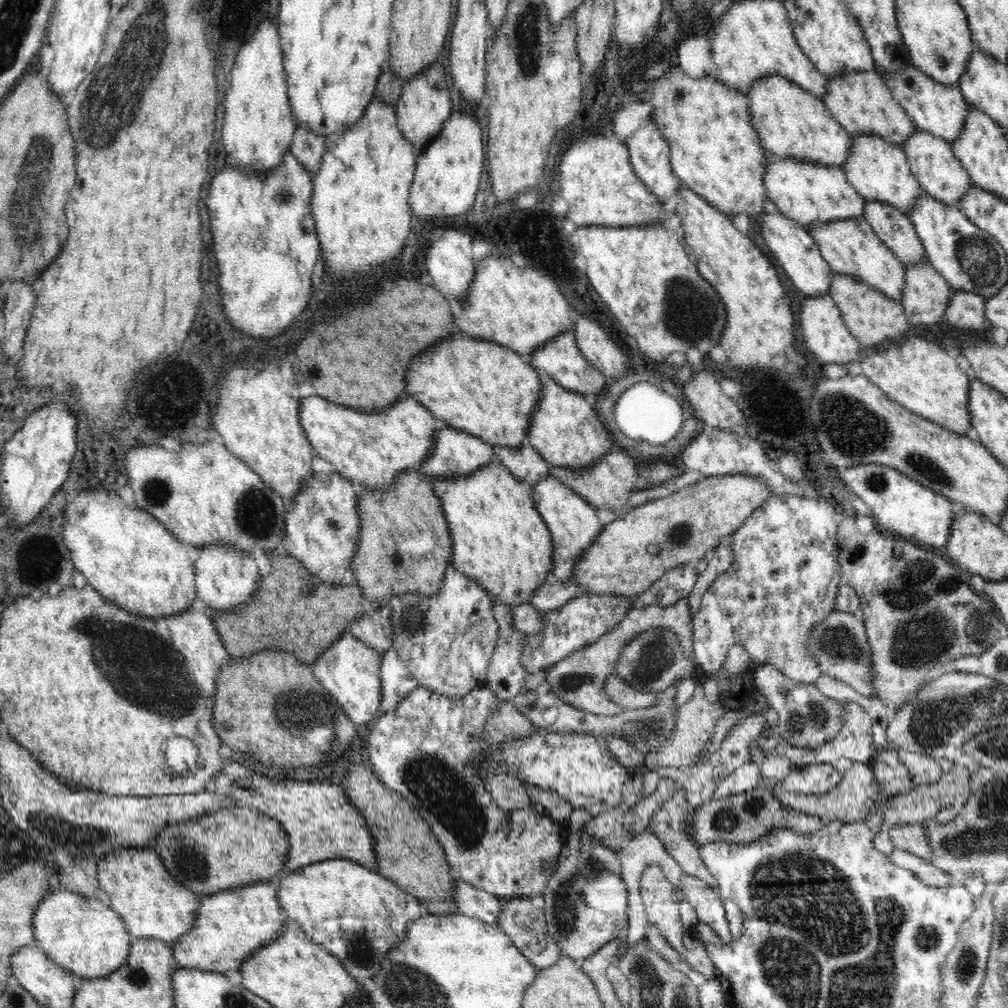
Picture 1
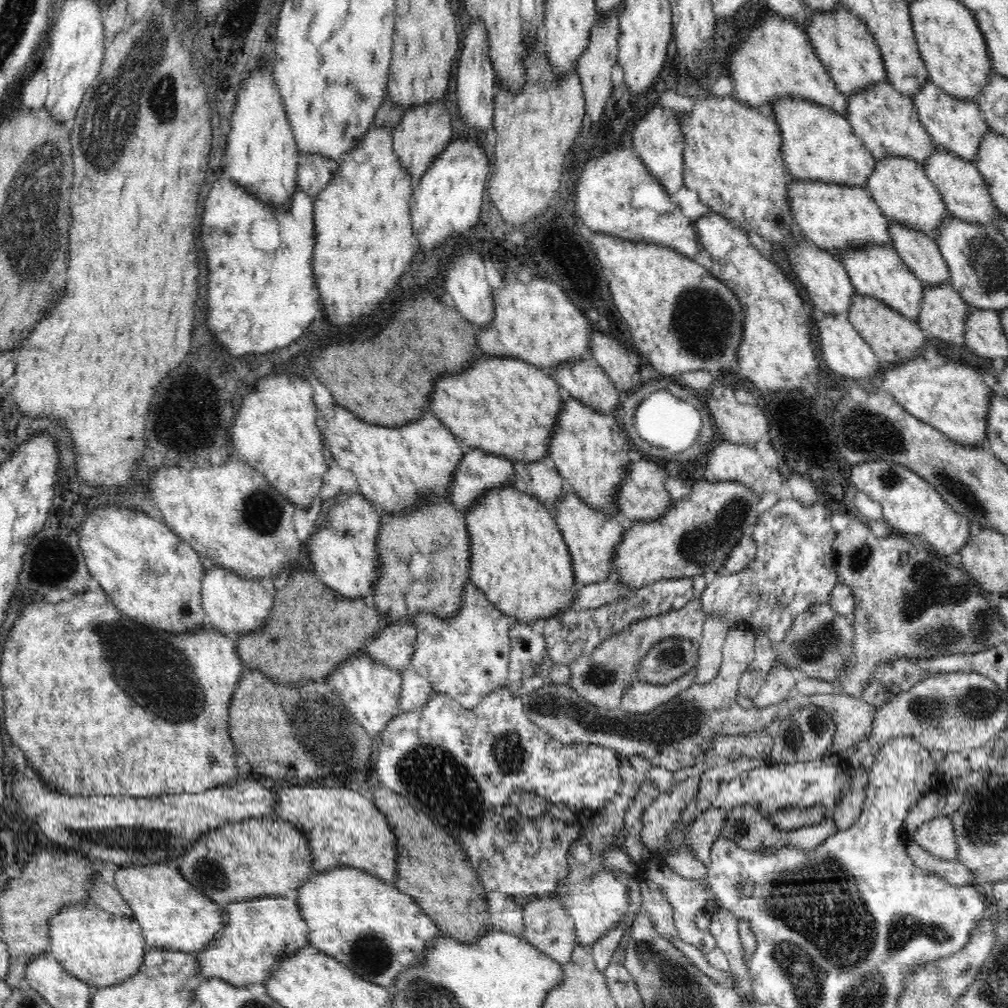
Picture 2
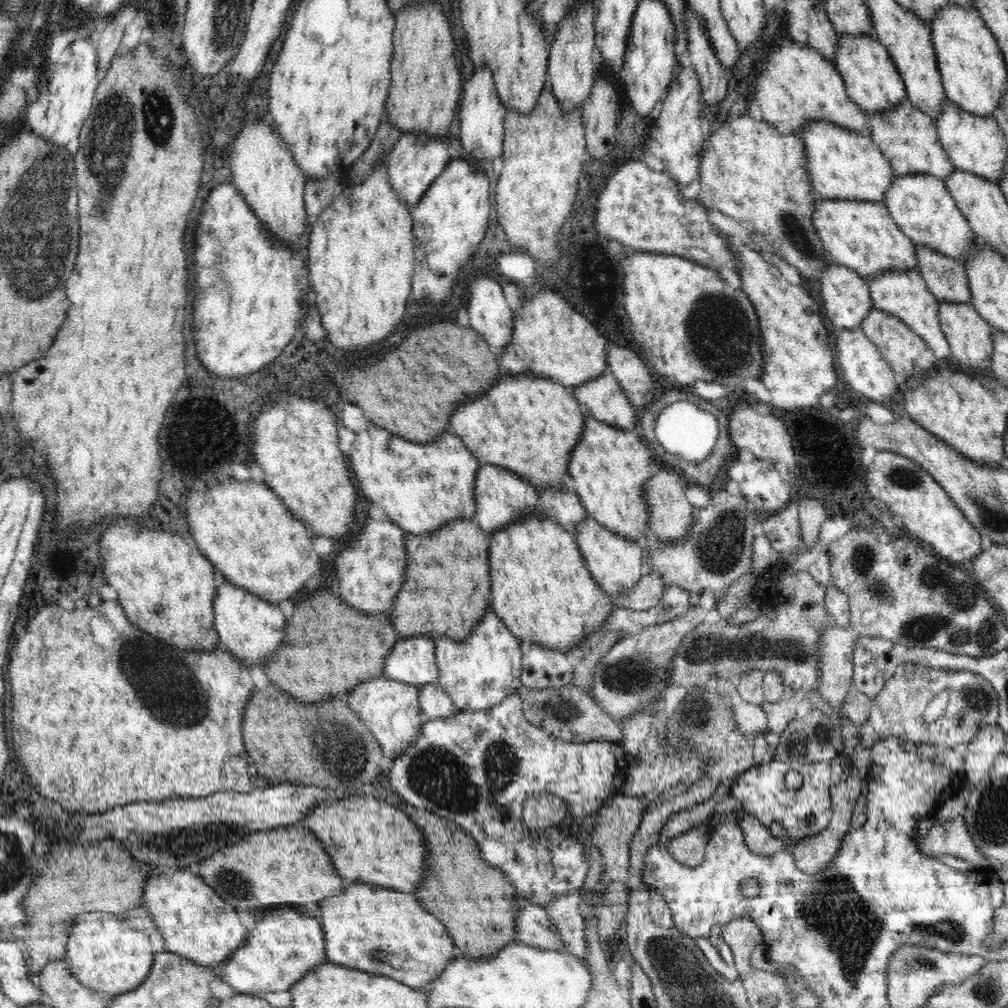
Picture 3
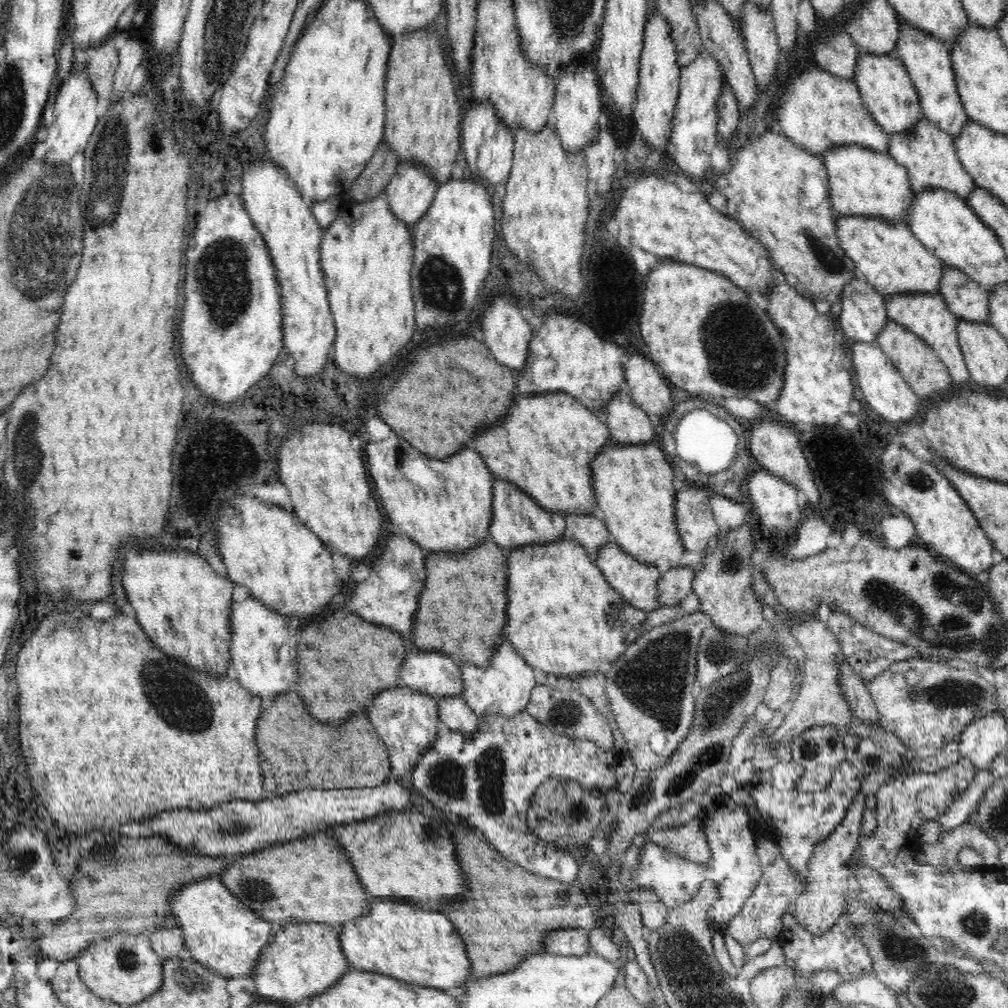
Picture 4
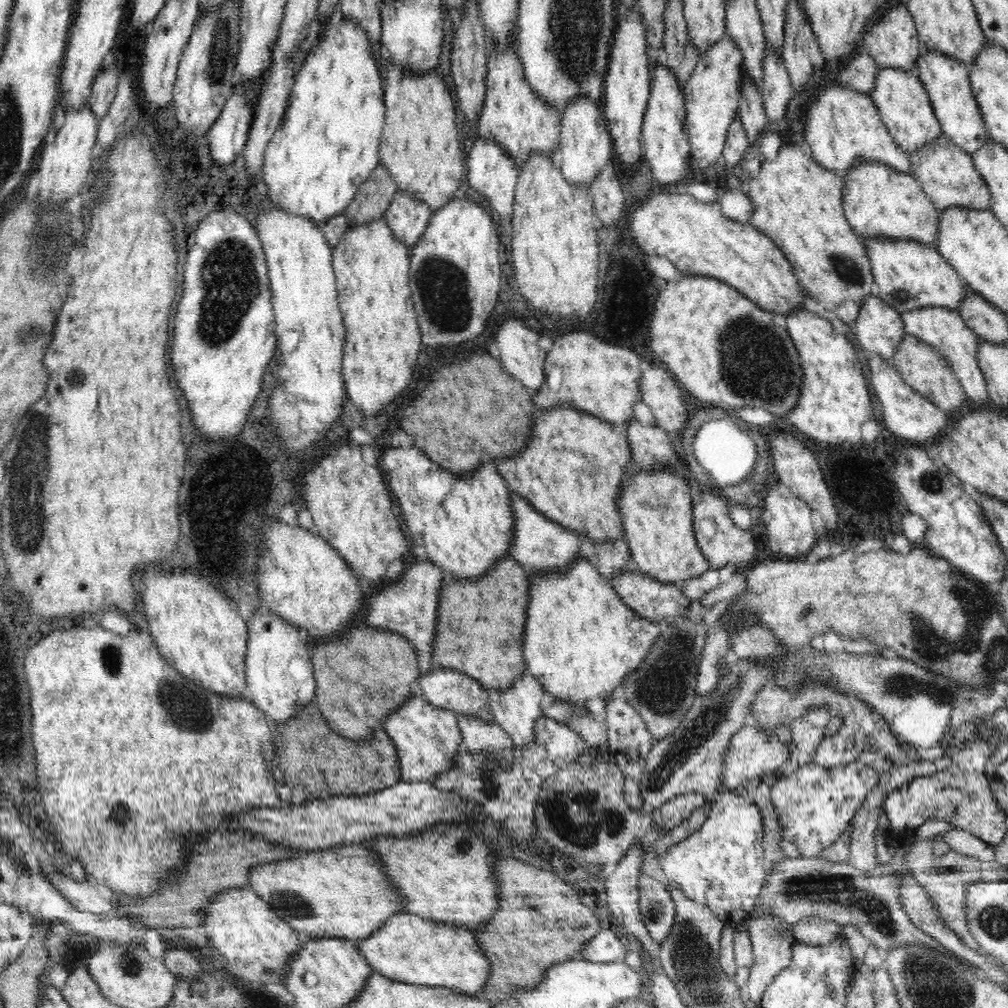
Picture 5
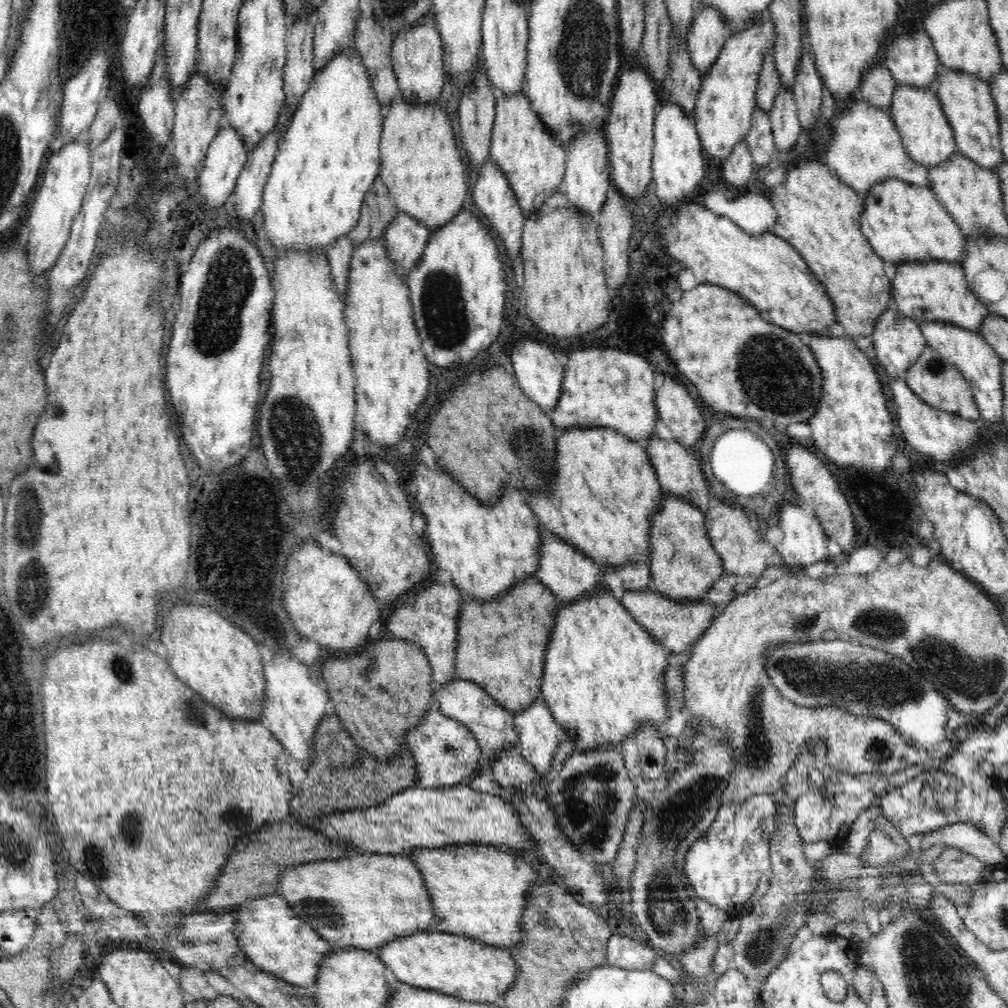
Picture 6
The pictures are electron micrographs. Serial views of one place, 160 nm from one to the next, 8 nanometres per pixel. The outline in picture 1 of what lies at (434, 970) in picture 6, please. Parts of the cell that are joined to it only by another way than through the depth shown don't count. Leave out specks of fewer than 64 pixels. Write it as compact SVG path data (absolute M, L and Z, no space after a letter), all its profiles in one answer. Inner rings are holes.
M333 858L313 862L302 869L283 875L279 884L277 900L290 921L297 922L312 942L322 945L336 958L348 958L348 954L360 954L362 958L370 958L372 964L368 966L374 975L380 972L384 955L404 940L407 923L422 917L420 903L415 896L403 891L384 875L348 859Z

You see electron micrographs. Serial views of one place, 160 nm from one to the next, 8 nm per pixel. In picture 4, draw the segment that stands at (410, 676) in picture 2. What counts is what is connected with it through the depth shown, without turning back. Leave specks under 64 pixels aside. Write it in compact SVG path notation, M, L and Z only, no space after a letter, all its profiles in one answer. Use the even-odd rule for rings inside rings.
M445 696L439 699L433 698L433 700L438 706L440 722L446 724L446 727L466 736L478 730L480 716L477 716L472 708L466 705L462 696Z

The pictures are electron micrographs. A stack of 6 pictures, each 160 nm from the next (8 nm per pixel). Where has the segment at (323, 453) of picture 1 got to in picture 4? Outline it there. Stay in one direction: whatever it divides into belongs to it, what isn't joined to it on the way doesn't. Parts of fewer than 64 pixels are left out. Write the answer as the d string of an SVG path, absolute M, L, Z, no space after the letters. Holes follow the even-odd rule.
M392 433L388 438L363 444L363 458L367 473L372 476L376 497L388 522L396 523L400 532L406 532L427 557L434 551L463 551L479 542L489 534L492 524L492 487L494 475L482 457L469 446L443 459L430 458L407 440Z

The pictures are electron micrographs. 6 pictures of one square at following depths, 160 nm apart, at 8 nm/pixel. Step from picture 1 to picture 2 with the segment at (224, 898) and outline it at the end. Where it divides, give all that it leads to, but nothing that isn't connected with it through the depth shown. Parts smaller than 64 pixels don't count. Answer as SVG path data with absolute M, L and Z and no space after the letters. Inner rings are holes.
M262 897L250 902L233 902L222 907L223 923L226 927L219 930L215 937L199 953L197 958L199 974L210 978L218 978L232 986L246 986L246 984L264 984L271 975L273 966L290 953L295 953L300 947L309 942L307 922L301 917L297 901L287 897Z

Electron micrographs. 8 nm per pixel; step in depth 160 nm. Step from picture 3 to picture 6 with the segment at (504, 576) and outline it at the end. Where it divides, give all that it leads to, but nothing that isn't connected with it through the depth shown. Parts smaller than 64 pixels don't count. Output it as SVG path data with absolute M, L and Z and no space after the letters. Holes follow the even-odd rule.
M600 587L594 589L585 595L580 595L578 598L567 603L561 603L557 608L555 616L555 625L549 634L549 641L544 657L544 674L542 675L541 693L542 699L549 707L553 718L559 725L560 729L566 730L571 736L571 742L575 742L575 749L580 751L592 750L596 748L620 748L620 742L624 742L628 736L636 734L640 730L638 722L650 722L653 728L659 732L659 735L664 739L667 735L663 731L664 726L670 725L670 707L666 701L665 682L662 678L665 677L665 668L667 667L667 652L664 645L658 643L640 623L628 612L628 609L618 600L611 591Z

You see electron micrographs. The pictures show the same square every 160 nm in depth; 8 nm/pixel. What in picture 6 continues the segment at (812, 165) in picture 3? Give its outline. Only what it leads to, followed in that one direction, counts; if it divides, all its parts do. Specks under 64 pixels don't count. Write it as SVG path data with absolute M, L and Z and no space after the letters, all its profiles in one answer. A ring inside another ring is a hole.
M889 178L867 190L863 205L860 228L882 261L895 266L906 262L934 261L954 262L962 266L966 237L931 187Z

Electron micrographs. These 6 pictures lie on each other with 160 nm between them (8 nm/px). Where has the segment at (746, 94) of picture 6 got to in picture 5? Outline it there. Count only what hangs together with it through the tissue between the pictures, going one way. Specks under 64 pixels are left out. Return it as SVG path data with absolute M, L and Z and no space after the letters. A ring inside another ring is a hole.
M724 38L700 55L696 68L683 86L687 110L685 131L689 136L691 158L697 166L713 164L723 154L728 127L740 106L743 70L742 51L731 38Z

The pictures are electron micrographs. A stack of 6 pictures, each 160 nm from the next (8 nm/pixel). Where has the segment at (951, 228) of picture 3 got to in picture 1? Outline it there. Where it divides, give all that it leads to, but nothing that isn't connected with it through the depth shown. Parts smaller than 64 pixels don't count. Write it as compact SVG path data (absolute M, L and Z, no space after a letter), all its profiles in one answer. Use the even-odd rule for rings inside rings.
M857 134L851 137L851 141L852 146L842 168L848 182L860 196L870 201L890 203L902 213L908 214L916 199L925 192L912 174L901 146L878 135Z

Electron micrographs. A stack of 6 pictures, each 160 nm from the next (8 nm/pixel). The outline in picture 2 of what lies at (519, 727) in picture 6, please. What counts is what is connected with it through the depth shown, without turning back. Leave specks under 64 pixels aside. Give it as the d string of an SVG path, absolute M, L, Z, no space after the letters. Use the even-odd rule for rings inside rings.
M472 583L464 585L459 609L453 617L444 619L434 613L416 613L411 616L410 621L416 627L411 666L420 676L432 683L434 690L450 695L459 706L470 710L475 709L489 692L505 686L510 658L509 630L512 618L500 612Z

